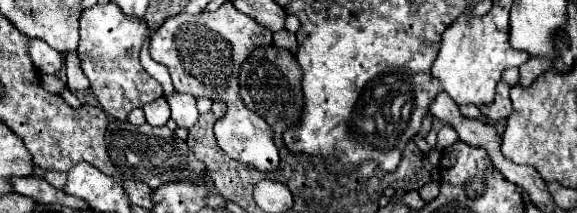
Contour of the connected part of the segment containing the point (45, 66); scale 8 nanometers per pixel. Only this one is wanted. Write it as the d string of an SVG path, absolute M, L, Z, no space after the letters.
M40 39L30 41L30 57L32 57L34 65L46 75L56 75L64 63L62 55L56 53L48 43L44 43Z

